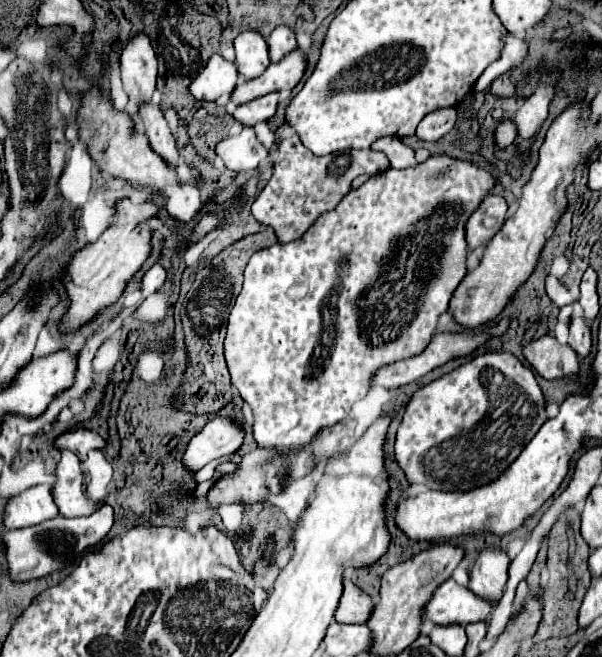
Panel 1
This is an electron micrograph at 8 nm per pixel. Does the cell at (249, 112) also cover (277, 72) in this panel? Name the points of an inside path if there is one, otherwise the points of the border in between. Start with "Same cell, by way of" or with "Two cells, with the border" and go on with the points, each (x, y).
Two cells, with the border (232, 106), (243, 105), (244, 103), (249, 103), (254, 99), (258, 99), (258, 97), (263, 97), (268, 93), (278, 92)

